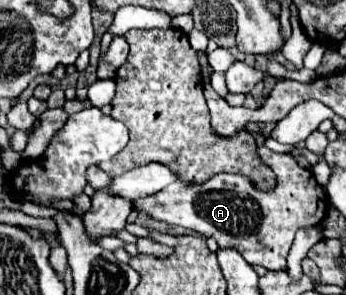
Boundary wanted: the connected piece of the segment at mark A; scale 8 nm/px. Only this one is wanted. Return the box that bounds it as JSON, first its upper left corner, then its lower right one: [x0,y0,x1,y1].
[133,146,329,270]

